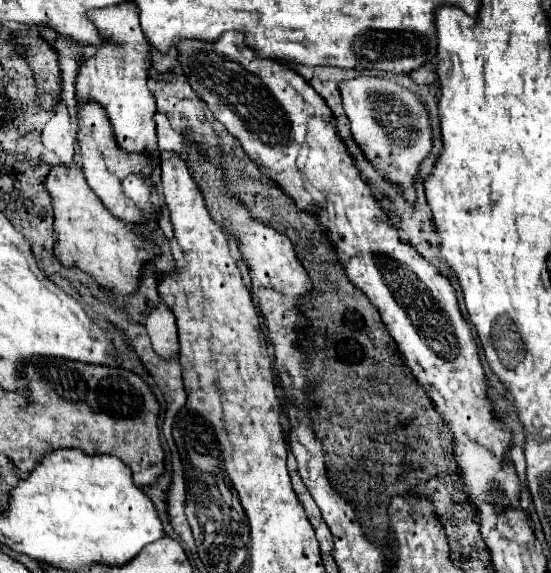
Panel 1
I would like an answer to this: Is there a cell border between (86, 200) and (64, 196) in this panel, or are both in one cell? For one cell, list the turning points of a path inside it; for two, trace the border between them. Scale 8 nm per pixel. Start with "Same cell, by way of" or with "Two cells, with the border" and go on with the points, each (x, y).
Same cell, by way of (75, 197)

